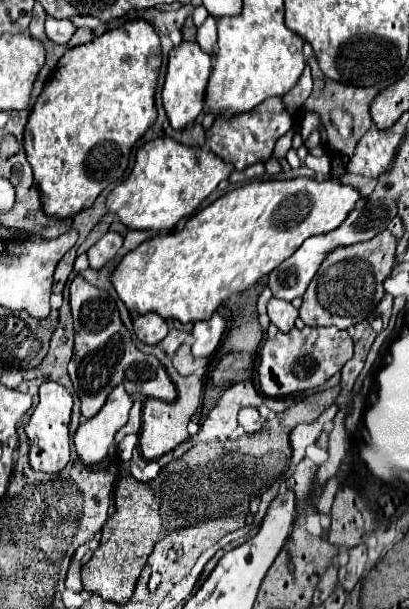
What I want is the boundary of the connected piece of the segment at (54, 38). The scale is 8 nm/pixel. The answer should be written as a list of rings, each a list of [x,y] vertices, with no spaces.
[[[54,17],[46,19],[46,37],[56,45],[68,43],[70,37],[74,35],[74,31],[76,31],[76,27],[72,25],[70,19],[54,19]]]

